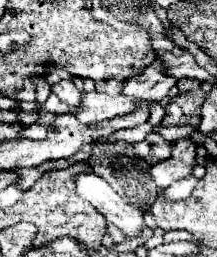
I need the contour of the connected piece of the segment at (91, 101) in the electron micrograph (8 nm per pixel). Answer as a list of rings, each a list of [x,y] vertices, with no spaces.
[[[90,92],[86,94],[84,102],[82,102],[82,110],[78,108],[76,118],[82,122],[102,122],[102,120],[110,120],[116,116],[124,116],[136,110],[136,106],[140,104],[140,100],[134,100],[130,96],[104,96],[98,92]]]

